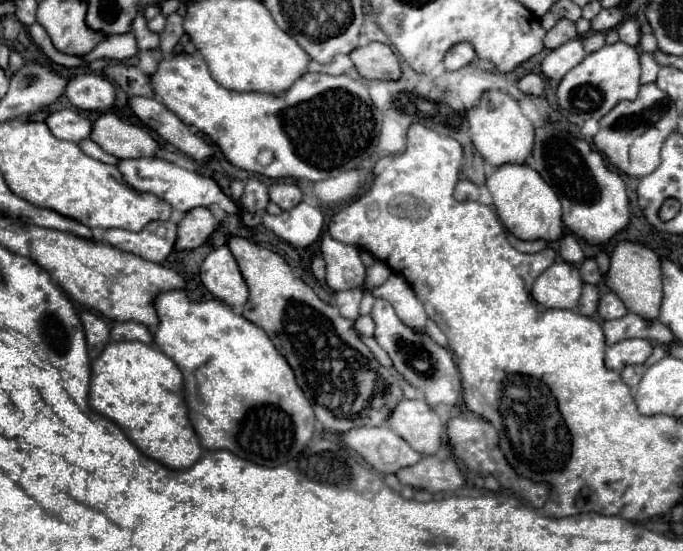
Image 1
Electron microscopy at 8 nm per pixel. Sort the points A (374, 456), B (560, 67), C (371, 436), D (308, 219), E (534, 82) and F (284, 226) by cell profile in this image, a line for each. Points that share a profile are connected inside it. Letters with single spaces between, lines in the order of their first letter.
A C
B
D F
E

